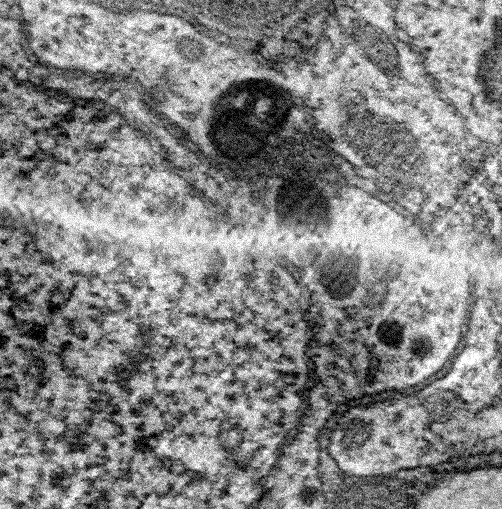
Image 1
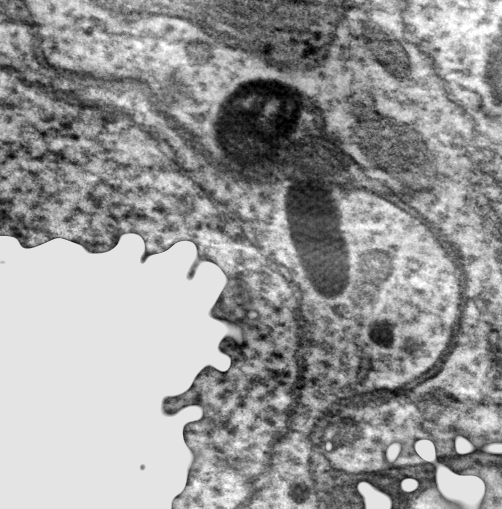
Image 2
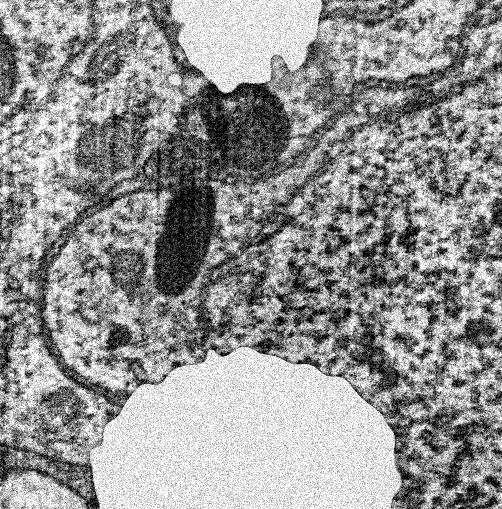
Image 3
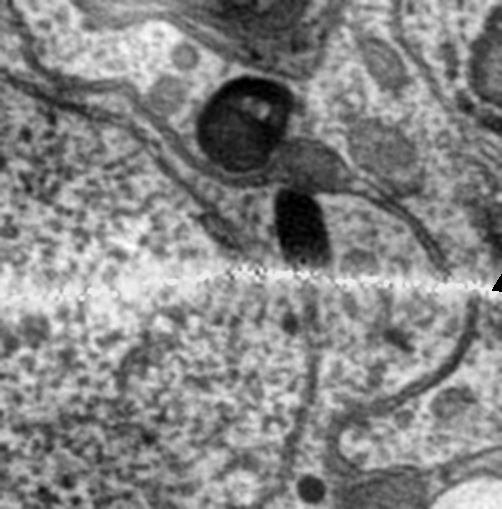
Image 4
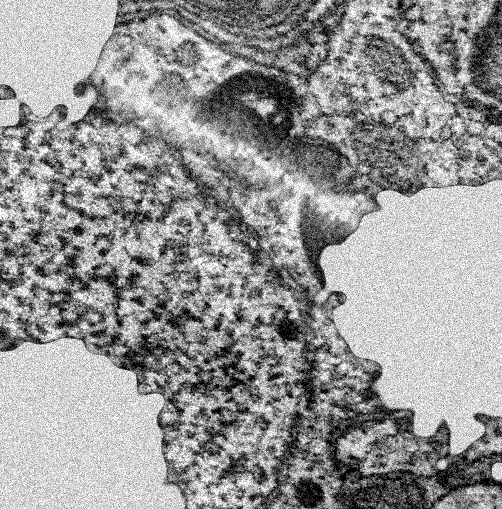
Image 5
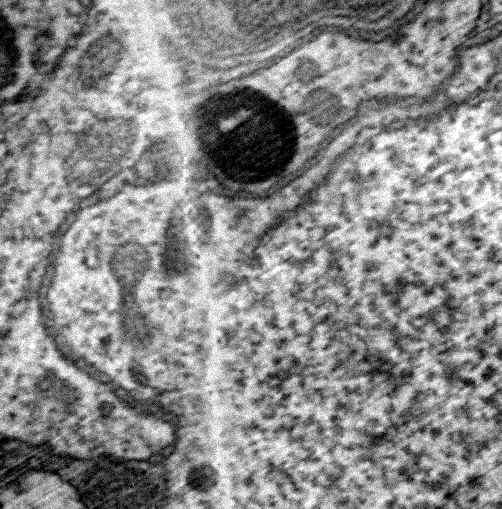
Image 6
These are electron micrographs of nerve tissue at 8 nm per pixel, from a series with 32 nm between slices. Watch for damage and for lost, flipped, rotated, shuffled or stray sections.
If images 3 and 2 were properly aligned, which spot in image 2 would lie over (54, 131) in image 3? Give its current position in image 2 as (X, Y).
(447, 131)

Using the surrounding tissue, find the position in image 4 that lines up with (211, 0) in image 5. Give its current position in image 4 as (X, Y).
(208, 5)

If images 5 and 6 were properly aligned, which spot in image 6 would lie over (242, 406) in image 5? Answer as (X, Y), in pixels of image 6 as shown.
(271, 412)

